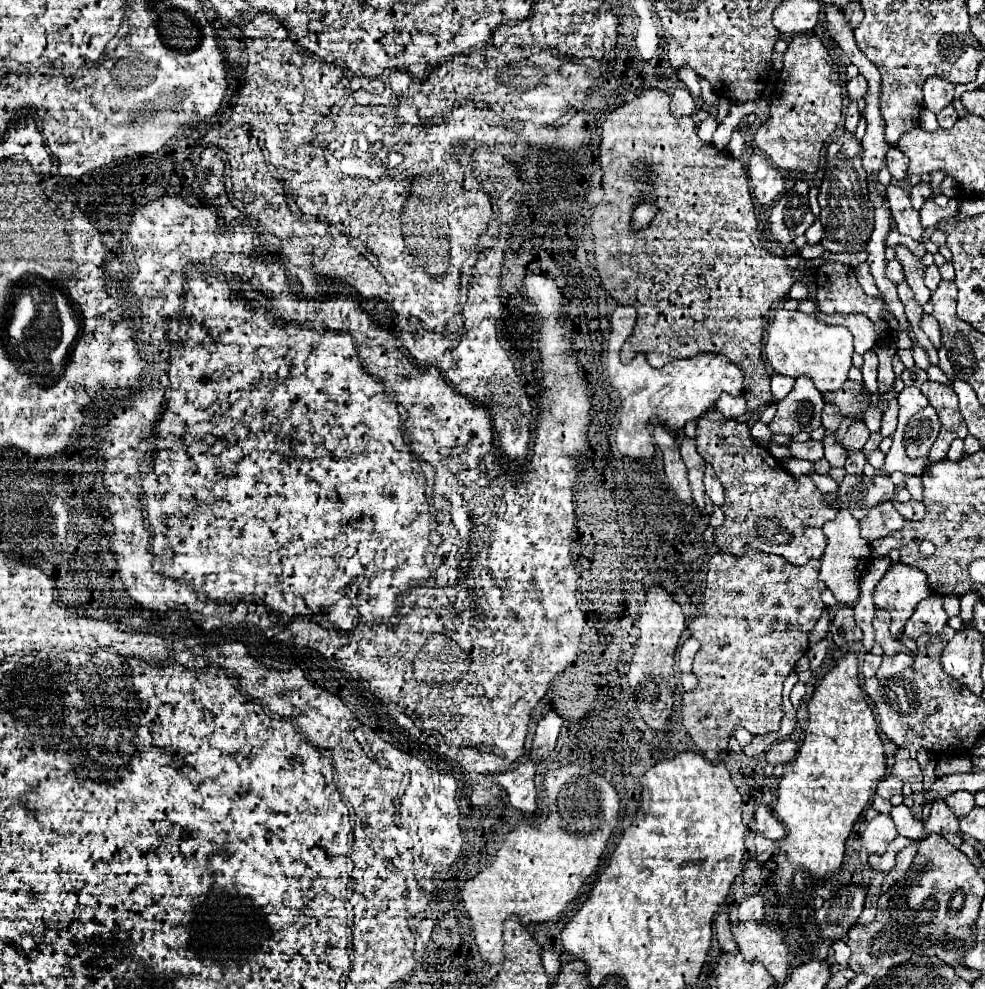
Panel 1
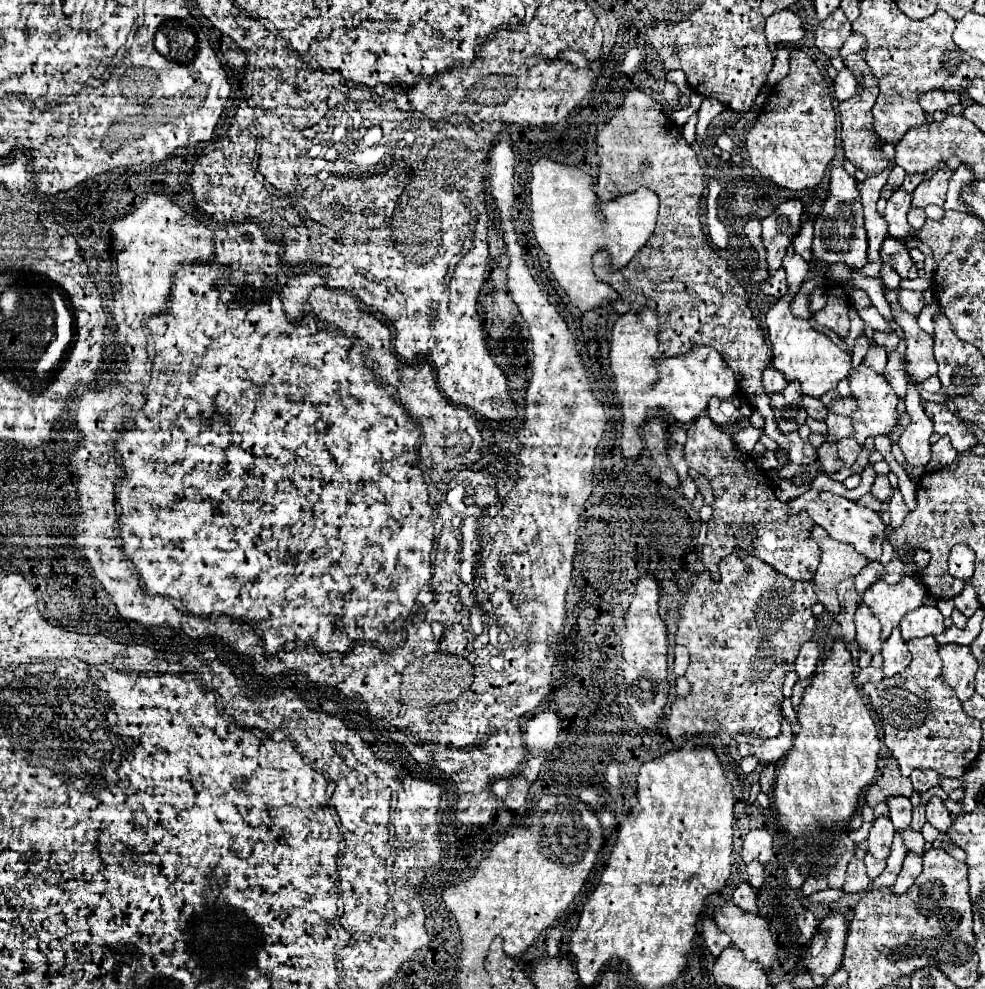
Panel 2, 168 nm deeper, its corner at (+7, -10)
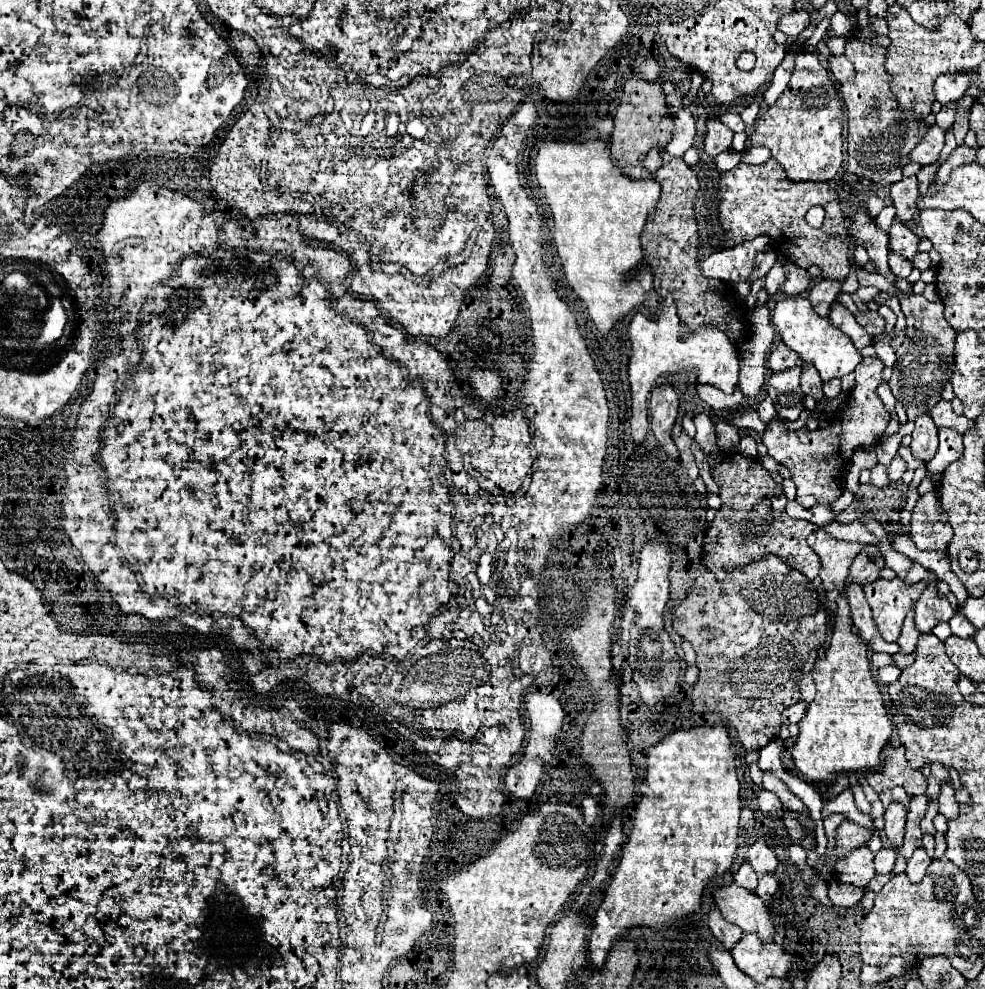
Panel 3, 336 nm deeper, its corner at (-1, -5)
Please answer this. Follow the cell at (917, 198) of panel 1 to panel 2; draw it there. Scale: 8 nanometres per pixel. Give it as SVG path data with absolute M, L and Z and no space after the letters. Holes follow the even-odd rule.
M940 168L936 170L928 180L924 180L916 190L914 190L914 198L912 198L912 206L916 208L926 208L928 204L934 206L942 206L946 202L946 188L950 182L954 170L950 168Z

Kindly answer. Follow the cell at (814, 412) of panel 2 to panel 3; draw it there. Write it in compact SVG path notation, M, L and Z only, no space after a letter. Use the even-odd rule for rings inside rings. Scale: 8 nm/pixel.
M804 365L802 377L800 377L800 387L802 387L802 391L804 391L808 397L814 397L816 401L824 399L822 379L820 379L820 375L816 373L816 369L812 369L812 365Z

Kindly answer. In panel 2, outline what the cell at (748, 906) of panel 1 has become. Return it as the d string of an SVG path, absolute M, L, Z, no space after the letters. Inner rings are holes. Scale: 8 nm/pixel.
M740 882L740 884L734 888L732 900L734 900L740 908L746 908L746 910L750 910L750 912L756 912L756 910L758 910L758 906L756 906L756 892L754 892L754 888L752 888L748 882Z

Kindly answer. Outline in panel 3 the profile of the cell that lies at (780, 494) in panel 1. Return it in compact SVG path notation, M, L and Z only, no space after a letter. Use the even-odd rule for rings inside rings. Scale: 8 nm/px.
M736 451L716 465L712 477L718 485L722 482L734 481L734 487L720 491L722 507L716 511L716 517L712 521L712 529L710 529L712 541L706 549L706 555L702 557L704 565L718 579L724 579L732 569L742 567L752 559L760 559L764 553L772 553L780 557L786 565L802 571L818 587L822 583L820 557L806 543L806 537L816 527L810 521L800 521L786 515L784 511L786 497L782 493L782 487L776 481L772 481L770 473L762 467L762 463L752 457L742 457ZM738 481L740 481L740 491L738 491Z

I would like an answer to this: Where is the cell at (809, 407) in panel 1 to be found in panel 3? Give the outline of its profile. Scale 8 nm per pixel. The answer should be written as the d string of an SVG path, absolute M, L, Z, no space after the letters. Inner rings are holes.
M800 367L786 369L784 373L774 373L768 379L768 395L782 419L796 421L804 411L804 393L800 389Z

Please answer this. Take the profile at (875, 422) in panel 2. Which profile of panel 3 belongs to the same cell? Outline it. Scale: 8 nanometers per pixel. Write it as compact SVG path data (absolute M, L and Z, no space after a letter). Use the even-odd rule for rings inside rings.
M864 357L856 367L856 385L848 395L846 409L838 411L832 419L832 427L808 431L806 427L798 431L788 431L778 419L766 425L762 435L762 443L768 447L770 457L774 457L780 465L788 467L792 473L792 481L796 483L798 495L796 501L802 507L812 507L820 501L836 501L842 495L842 471L840 459L848 461L852 453L860 447L876 445L882 439L884 429L890 423L890 413L886 411L882 399L876 389L882 383L884 363L878 357Z

